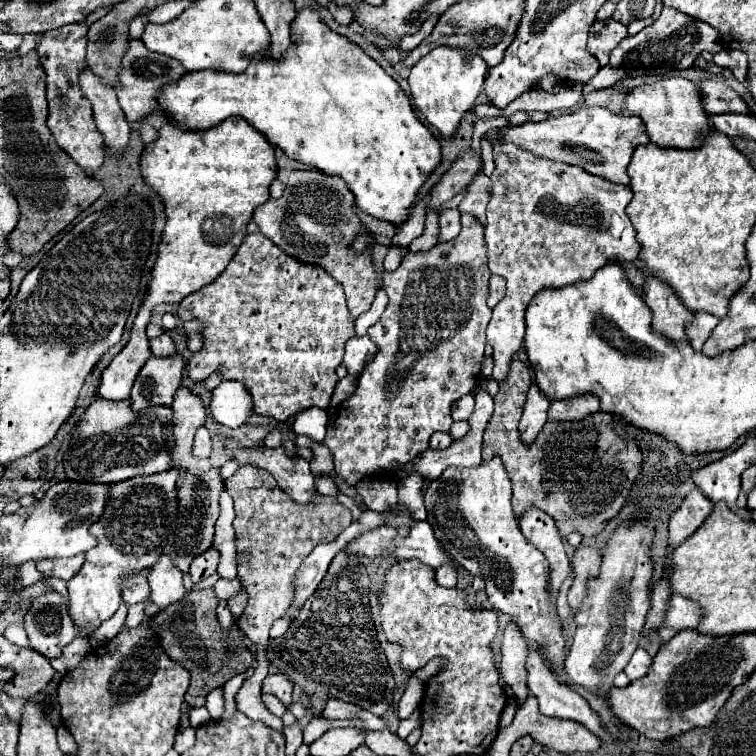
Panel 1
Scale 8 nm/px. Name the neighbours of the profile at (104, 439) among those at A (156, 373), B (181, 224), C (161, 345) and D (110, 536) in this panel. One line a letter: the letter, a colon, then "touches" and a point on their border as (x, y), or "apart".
A: touches (145, 408)
B: touches (112, 400)
C: apart
D: touches (139, 475)

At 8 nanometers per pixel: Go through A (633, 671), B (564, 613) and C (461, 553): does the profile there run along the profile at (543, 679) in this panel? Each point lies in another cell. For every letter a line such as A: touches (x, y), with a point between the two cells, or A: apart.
A: apart
B: apart
C: touches (556, 676)

